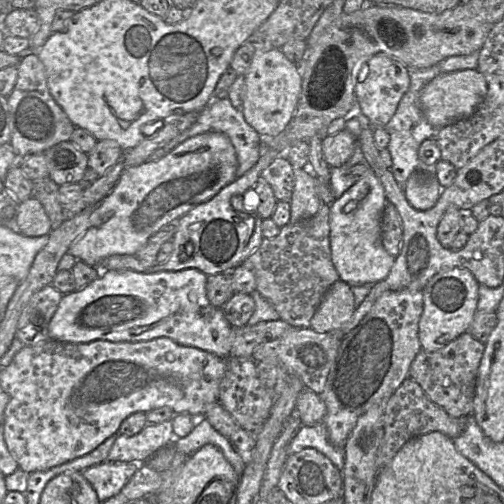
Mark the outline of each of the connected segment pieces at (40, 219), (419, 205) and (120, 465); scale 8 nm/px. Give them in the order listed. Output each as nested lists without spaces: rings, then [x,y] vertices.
[[[33,196],[18,203],[14,221],[8,225],[27,237],[39,237],[52,231],[51,221],[43,205]]]
[[[415,170],[405,182],[403,190],[412,207],[420,211],[426,211],[436,204],[442,187],[435,174]]]
[[[105,461],[82,471],[95,489],[100,502],[117,495],[139,469],[136,462]]]

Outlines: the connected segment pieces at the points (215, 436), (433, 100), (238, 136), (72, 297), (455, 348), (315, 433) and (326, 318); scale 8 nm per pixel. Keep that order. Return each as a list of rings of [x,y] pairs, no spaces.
[[[205,417],[197,418],[194,428],[187,436],[175,438],[175,440],[177,451],[186,456],[191,456],[206,444],[213,444],[222,451],[239,476],[244,470],[245,464],[235,447]]]
[[[477,69],[440,73],[422,89],[420,106],[427,121],[440,129],[472,116],[483,102],[486,93],[486,79]]]
[[[227,97],[222,99],[212,99],[209,105],[207,105],[198,113],[197,119],[192,126],[170,140],[163,147],[163,149],[167,154],[186,139],[206,132],[220,132],[225,134],[230,139],[232,145],[234,146],[237,157],[236,178],[244,175],[258,161],[260,156],[260,143],[262,136],[246,122],[242,111],[238,108],[235,108]]]
[[[195,269],[140,273],[133,270],[102,270],[100,276],[82,289],[62,296],[48,326],[51,340],[88,343],[95,340],[140,342],[166,337],[174,342],[207,351],[222,358],[230,356],[233,327],[221,307],[211,304],[206,294],[207,275]]]
[[[465,332],[437,351],[421,349],[410,365],[409,376],[421,386],[427,397],[449,416],[458,418],[472,415],[476,379],[484,349],[484,343]]]
[[[323,423],[313,426],[301,425],[288,446],[288,455],[305,448],[315,448],[323,453],[342,472],[345,464],[344,449],[329,441],[327,428]]]
[[[339,279],[327,290],[311,319],[310,327],[317,332],[339,330],[355,309],[351,286]]]

